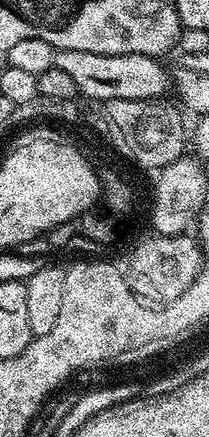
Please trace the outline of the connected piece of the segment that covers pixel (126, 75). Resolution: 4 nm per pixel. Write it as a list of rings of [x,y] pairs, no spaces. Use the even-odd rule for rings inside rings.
[[[60,48],[54,54],[54,67],[64,70],[64,74],[72,77],[76,82],[79,93],[88,100],[115,100],[116,98],[132,98],[133,100],[157,100],[165,97],[167,90],[171,87],[171,77],[167,69],[162,69],[163,61],[153,56],[144,54],[92,54],[88,50],[68,50]]]

